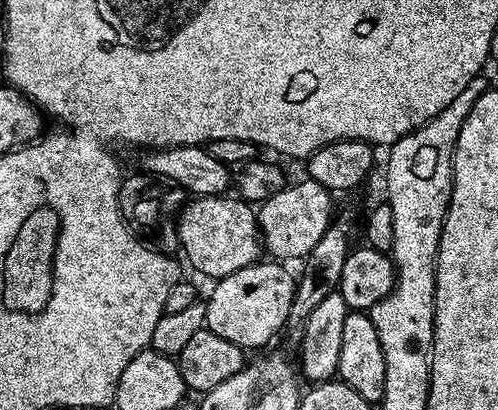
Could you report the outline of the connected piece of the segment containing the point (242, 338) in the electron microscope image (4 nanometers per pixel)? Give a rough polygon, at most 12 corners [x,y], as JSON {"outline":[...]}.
{"outline":[[277,260],[221,278],[205,328],[243,351],[286,329],[295,274]]}

